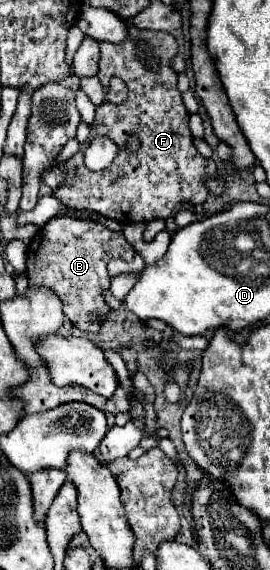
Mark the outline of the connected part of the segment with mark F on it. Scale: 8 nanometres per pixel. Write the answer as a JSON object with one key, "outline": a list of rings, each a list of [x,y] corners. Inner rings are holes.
{"outline":[[[130,27],[130,37],[124,43],[100,43],[100,71],[98,71],[98,79],[102,81],[102,85],[108,85],[108,79],[112,75],[118,75],[120,79],[124,79],[124,83],[130,87],[130,97],[120,103],[102,103],[96,107],[96,119],[90,127],[90,135],[106,135],[110,137],[114,143],[118,143],[120,153],[116,155],[116,159],[110,163],[110,167],[102,169],[102,171],[90,171],[82,157],[84,157],[84,149],[90,143],[90,139],[82,145],[82,149],[70,159],[72,165],[66,165],[66,161],[54,161],[54,165],[50,169],[46,169],[42,173],[42,183],[46,183],[52,191],[52,195],[56,199],[60,199],[66,207],[70,209],[78,209],[78,211],[92,211],[92,213],[100,213],[104,217],[116,219],[116,221],[152,221],[158,217],[168,219],[176,207],[176,203],[180,201],[192,201],[194,205],[200,205],[206,201],[208,197],[208,187],[204,185],[202,177],[214,177],[216,175],[216,165],[212,159],[204,159],[192,145],[192,133],[188,129],[188,111],[182,103],[182,95],[176,87],[176,79],[178,75],[174,73],[174,69],[170,69],[170,59],[176,53],[176,39],[170,33],[164,31],[142,31],[142,29],[134,29]],[[138,43],[146,43],[146,49],[158,57],[158,69],[150,69],[140,57],[138,57]],[[128,133],[136,133],[142,141],[142,147],[138,153],[128,153],[124,149],[126,145],[126,135]]]}

